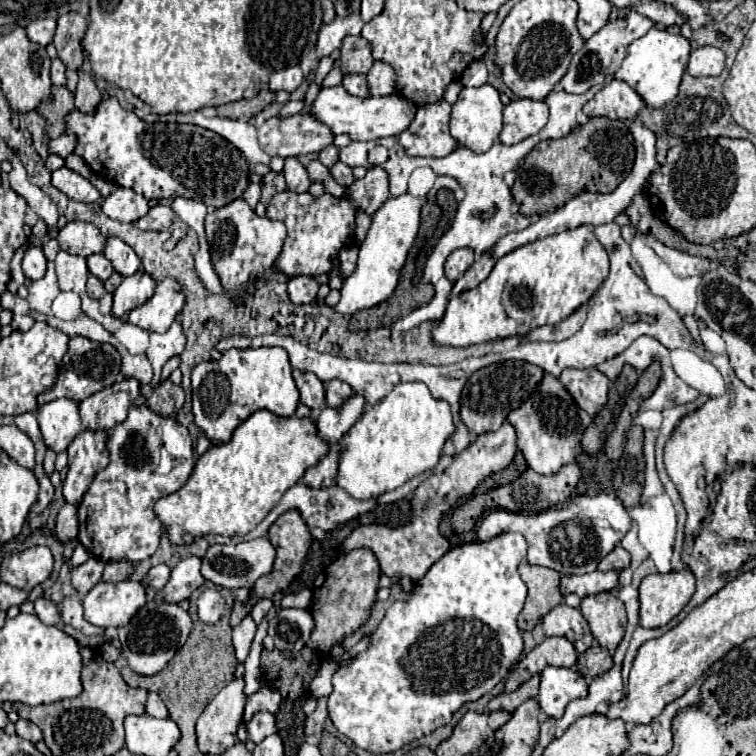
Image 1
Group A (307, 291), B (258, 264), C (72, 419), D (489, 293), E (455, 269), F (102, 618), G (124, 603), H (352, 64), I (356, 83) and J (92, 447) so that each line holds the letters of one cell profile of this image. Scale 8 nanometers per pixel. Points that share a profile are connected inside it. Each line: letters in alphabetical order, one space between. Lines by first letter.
A
B
C
D
E
F G
H
I
J

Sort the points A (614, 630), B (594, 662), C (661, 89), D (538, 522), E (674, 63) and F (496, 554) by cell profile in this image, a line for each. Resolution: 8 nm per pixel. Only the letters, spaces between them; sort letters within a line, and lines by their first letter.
A
B
C E
D
F

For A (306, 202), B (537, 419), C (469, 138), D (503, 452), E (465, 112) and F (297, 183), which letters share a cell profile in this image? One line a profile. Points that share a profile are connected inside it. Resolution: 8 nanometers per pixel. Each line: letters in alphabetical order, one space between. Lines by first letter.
A
B
C E
D
F

